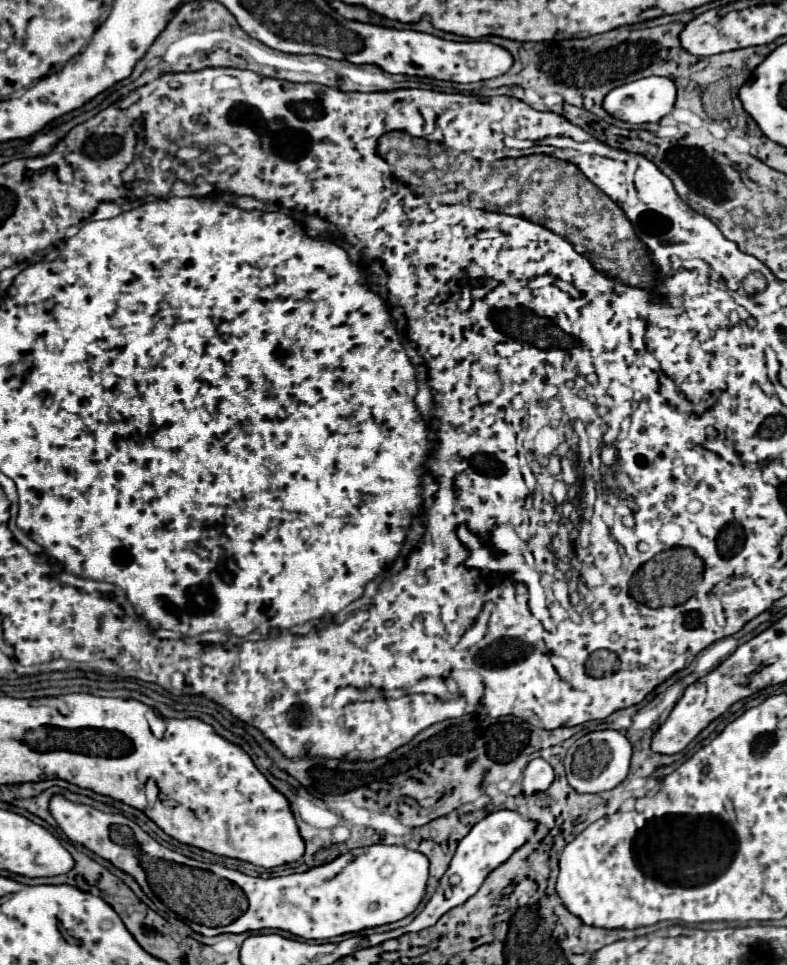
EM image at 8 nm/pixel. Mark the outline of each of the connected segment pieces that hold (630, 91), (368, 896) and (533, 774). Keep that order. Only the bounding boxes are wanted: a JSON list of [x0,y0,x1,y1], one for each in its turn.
[[603,76,677,122],[188,844,429,940],[523,758,555,796]]

